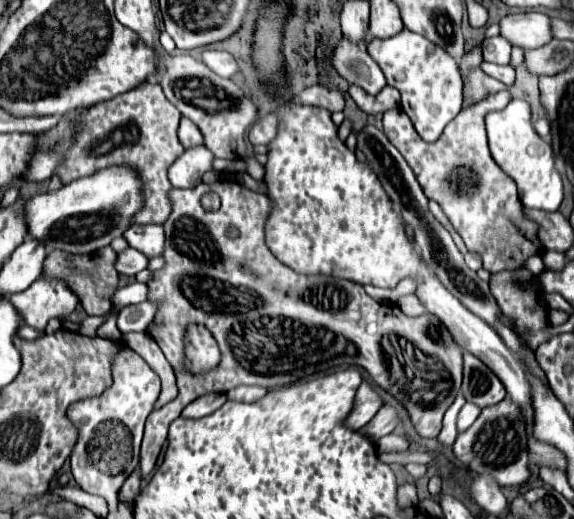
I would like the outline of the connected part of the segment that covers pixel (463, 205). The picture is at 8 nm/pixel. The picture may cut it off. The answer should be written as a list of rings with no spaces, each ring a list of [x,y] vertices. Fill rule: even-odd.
[[[499,91],[469,107],[463,107],[459,115],[445,127],[437,143],[425,143],[403,111],[391,109],[383,115],[385,135],[413,169],[427,199],[435,199],[441,205],[447,219],[465,241],[469,253],[481,257],[483,269],[489,273],[519,269],[531,255],[541,255],[545,251],[539,239],[539,225],[529,219],[521,207],[517,185],[495,163],[487,147],[483,119],[489,111],[503,109],[509,99],[509,91]],[[513,225],[515,233],[509,233],[509,227]]]

